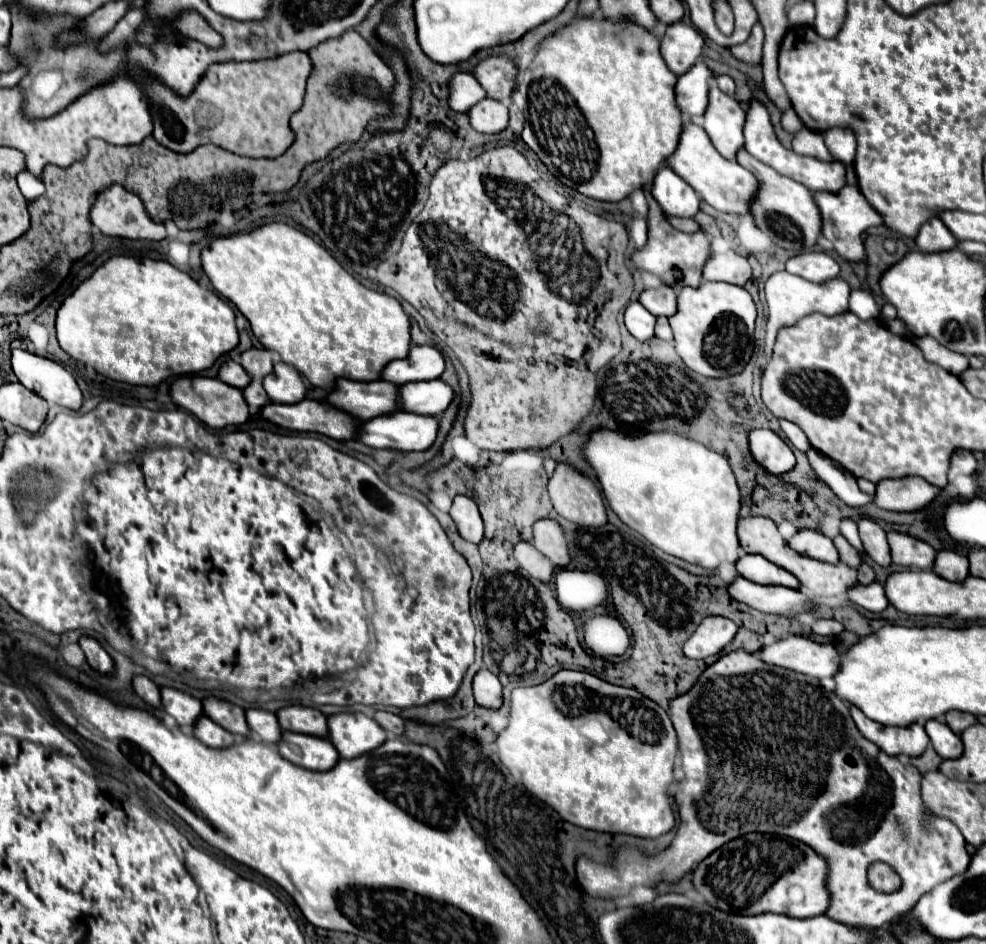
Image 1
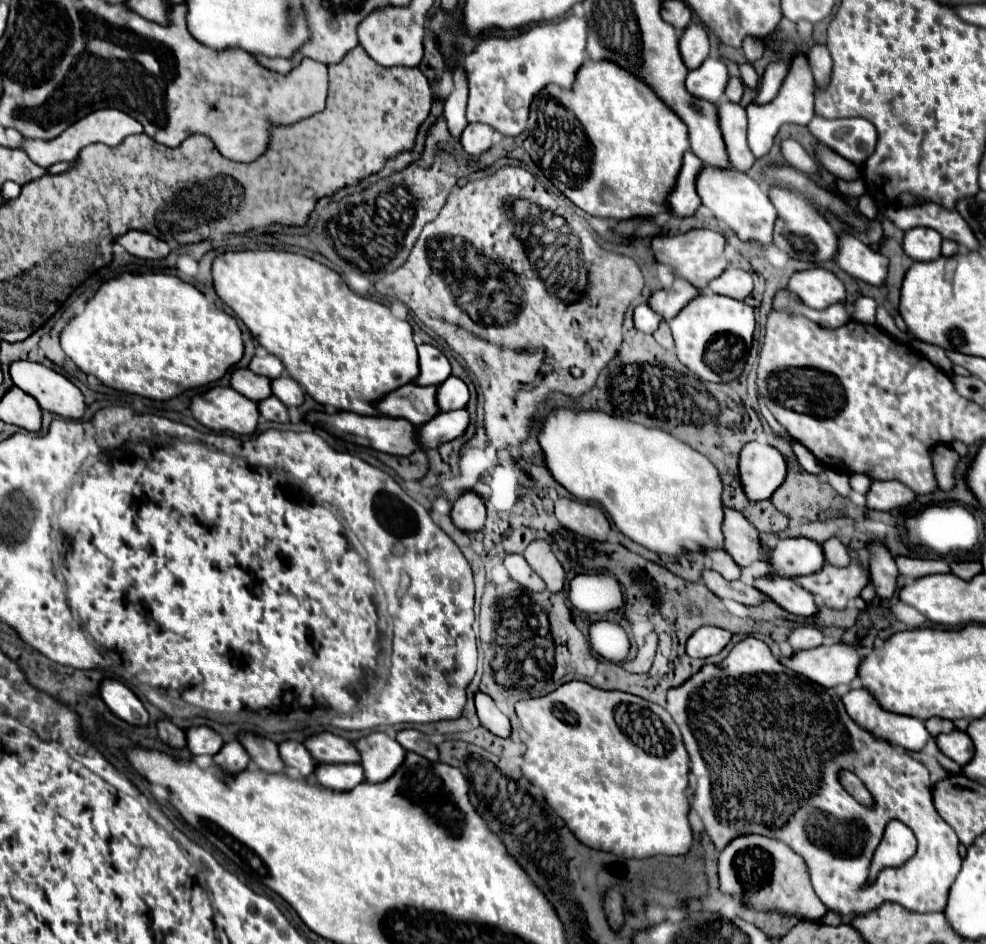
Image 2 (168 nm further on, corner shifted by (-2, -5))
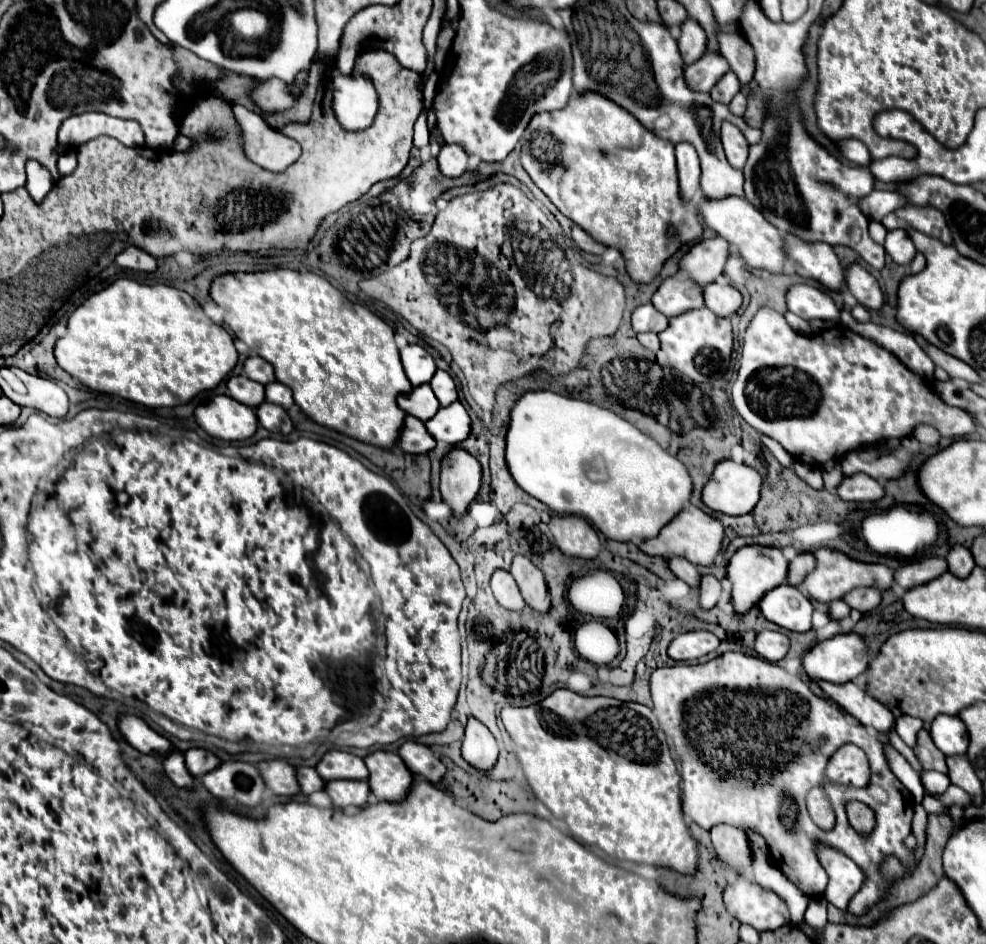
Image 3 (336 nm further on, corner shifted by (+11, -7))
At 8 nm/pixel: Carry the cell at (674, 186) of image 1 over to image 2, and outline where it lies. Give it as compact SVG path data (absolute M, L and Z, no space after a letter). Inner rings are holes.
M692 151L684 153L682 171L678 175L672 195L668 197L668 201L672 203L670 209L678 217L690 217L700 207L700 197L696 193L696 173L700 173L702 167L704 167L704 161L700 161Z

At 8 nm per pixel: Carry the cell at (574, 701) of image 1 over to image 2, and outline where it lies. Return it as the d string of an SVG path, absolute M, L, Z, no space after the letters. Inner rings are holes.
M570 681L570 683L562 685L562 687L558 687L554 693L546 695L546 697L518 701L516 703L516 715L520 719L522 729L528 733L526 753L522 757L524 759L524 763L522 763L524 775L528 777L528 781L532 785L536 785L536 787L540 787L544 791L544 797L546 797L548 805L552 809L556 809L556 813L566 821L568 829L572 829L572 833L584 845L594 847L594 849L602 849L602 851L610 851L610 853L620 855L620 857L636 857L636 859L644 859L644 857L652 857L652 855L686 855L690 851L690 847L692 847L692 829L688 825L690 805L688 805L688 797L686 797L686 789L688 789L688 753L684 749L682 735L680 735L674 719L670 717L670 713L664 707L660 707L656 703L650 703L646 699L638 699L634 695L622 693L622 691L602 691L602 689L596 689L596 687L592 687L588 683L582 683L582 681ZM552 711L560 711L560 719ZM554 731L560 731L560 735L556 735Z

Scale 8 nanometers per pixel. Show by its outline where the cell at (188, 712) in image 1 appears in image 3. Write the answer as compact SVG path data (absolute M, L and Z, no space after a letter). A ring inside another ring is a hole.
M193 747L193 749L185 751L185 765L187 765L187 769L189 769L191 775L201 777L207 771L215 769L219 765L219 759L211 751L207 751L207 749Z

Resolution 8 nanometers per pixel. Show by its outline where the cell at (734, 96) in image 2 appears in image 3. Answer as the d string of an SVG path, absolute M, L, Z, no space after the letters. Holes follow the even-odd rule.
M727 71L727 73L717 81L717 85L711 89L711 97L713 97L715 101L727 105L727 103L739 93L739 89L741 89L741 83L739 83L737 75L735 75L733 71Z

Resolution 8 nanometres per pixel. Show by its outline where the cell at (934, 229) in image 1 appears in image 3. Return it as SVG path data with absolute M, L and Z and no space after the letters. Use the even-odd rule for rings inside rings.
M905 229L889 231L883 247L893 257L893 261L899 265L909 265L917 253L917 249L915 249L915 245Z

